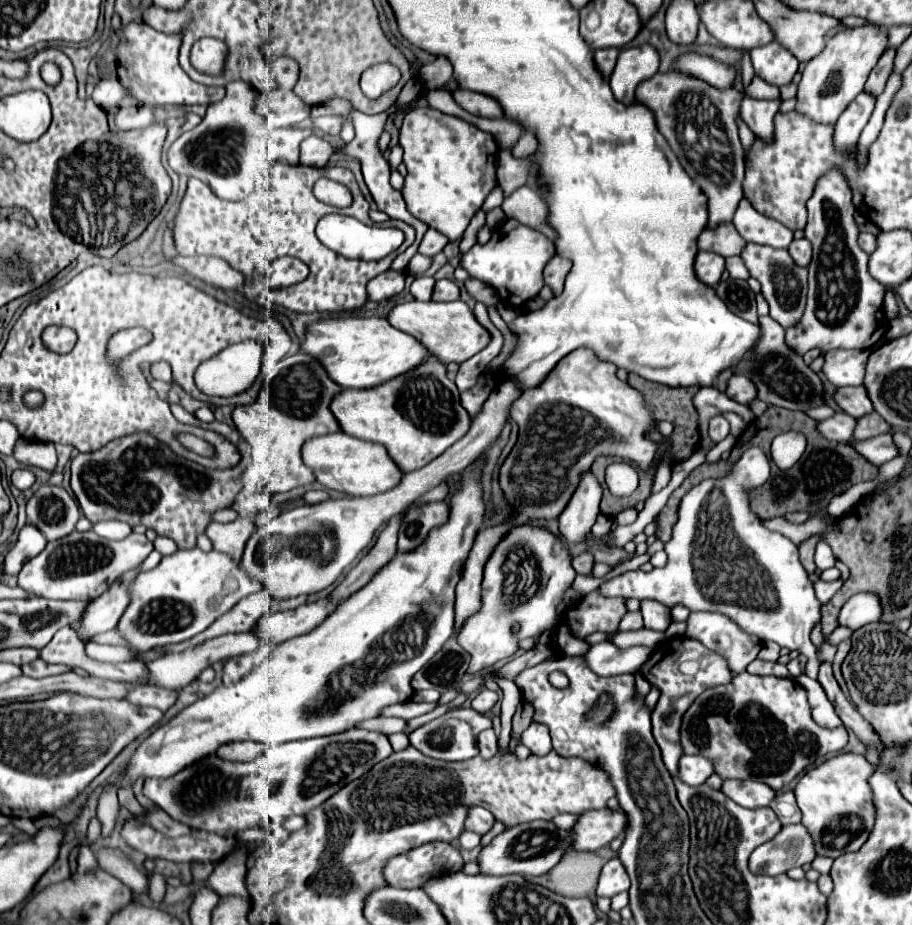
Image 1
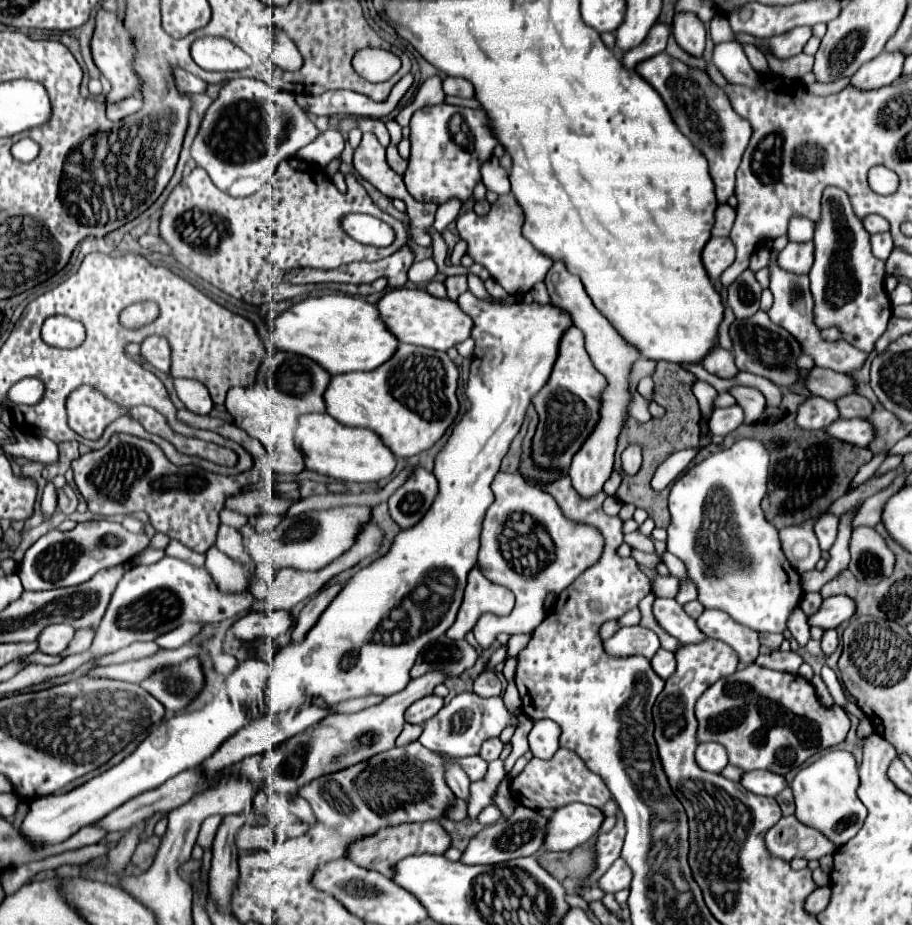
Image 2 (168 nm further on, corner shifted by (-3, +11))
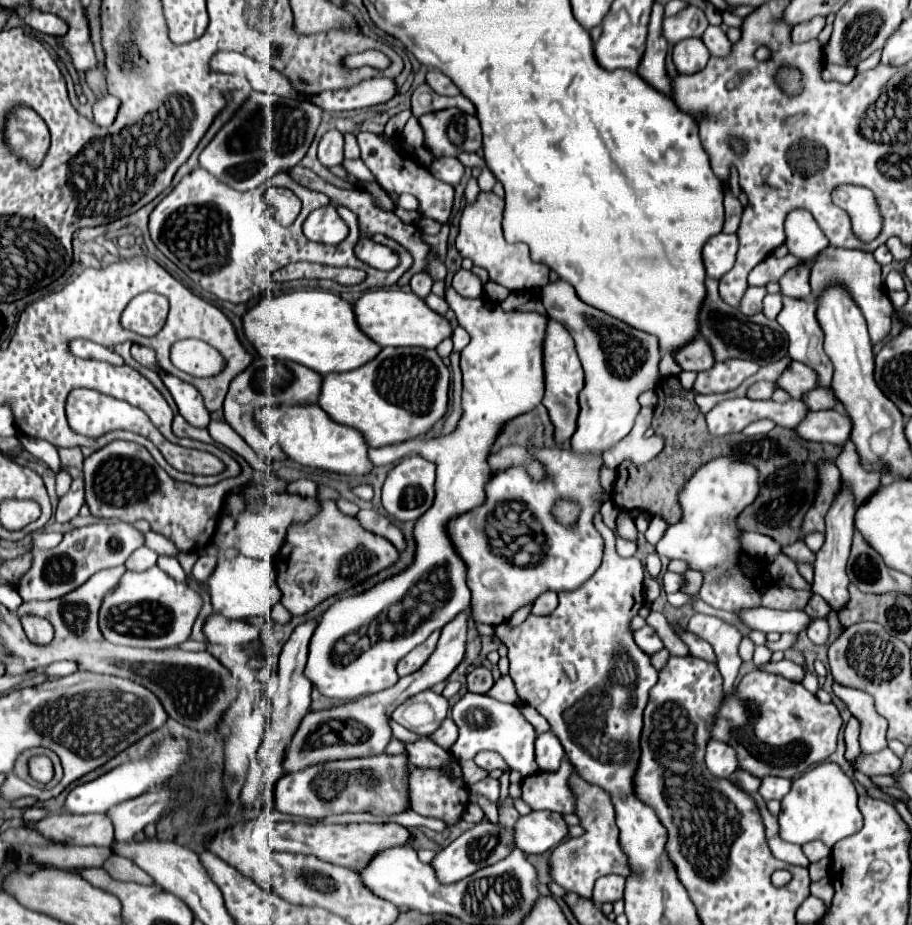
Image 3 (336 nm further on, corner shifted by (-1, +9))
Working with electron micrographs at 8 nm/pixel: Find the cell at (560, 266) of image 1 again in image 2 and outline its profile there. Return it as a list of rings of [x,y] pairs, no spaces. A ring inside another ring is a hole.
[[[559,261],[553,263],[553,267],[549,269],[549,273],[545,277],[545,285],[547,285],[549,297],[551,297],[551,305],[565,311],[571,317],[571,323],[583,331],[585,349],[587,349],[595,369],[599,373],[603,373],[603,377],[607,379],[607,387],[601,393],[599,421],[597,421],[595,429],[591,431],[591,437],[587,437],[587,441],[575,453],[575,457],[569,465],[569,471],[567,471],[573,481],[573,489],[581,497],[591,497],[603,489],[603,483],[609,479],[609,475],[613,471],[617,437],[629,417],[629,405],[633,399],[633,395],[629,391],[629,377],[631,377],[633,363],[641,359],[641,353],[639,353],[639,349],[635,349],[633,345],[623,341],[623,337],[615,331],[615,327],[595,309],[589,295],[585,293],[583,283],[579,281],[579,277],[571,275],[563,263],[559,263]]]

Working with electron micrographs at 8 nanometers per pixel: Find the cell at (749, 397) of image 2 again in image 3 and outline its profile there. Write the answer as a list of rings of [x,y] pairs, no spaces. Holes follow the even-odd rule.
[[[761,381],[761,383],[755,383],[755,385],[749,387],[747,397],[749,397],[749,399],[755,399],[755,401],[769,399],[769,397],[773,395],[773,389],[775,389],[773,383],[769,383],[769,381]]]

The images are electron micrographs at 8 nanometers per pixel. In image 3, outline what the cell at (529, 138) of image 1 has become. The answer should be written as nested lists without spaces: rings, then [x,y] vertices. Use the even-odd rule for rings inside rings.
[[[485,167],[485,169],[481,171],[481,175],[479,175],[477,183],[479,183],[479,189],[481,189],[481,191],[491,191],[491,189],[493,189],[493,185],[497,183],[497,179],[493,177],[491,169],[487,169],[487,167]]]

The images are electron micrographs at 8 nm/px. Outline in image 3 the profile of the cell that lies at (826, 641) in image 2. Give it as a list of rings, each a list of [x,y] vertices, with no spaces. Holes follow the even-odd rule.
[[[817,619],[809,625],[807,629],[807,637],[815,643],[815,645],[825,645],[829,639],[829,625],[825,619]]]

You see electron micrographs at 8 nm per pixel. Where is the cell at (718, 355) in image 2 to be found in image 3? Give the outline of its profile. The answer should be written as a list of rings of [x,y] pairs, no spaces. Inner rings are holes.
[[[697,337],[693,343],[681,347],[675,353],[677,363],[685,369],[685,371],[709,371],[715,365],[715,357],[713,357],[713,349],[709,347],[707,339]]]

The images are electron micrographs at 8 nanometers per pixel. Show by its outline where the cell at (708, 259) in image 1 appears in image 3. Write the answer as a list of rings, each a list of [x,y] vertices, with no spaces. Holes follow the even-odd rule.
[[[717,233],[703,247],[703,263],[707,269],[707,277],[721,279],[735,263],[737,253],[737,235]]]

